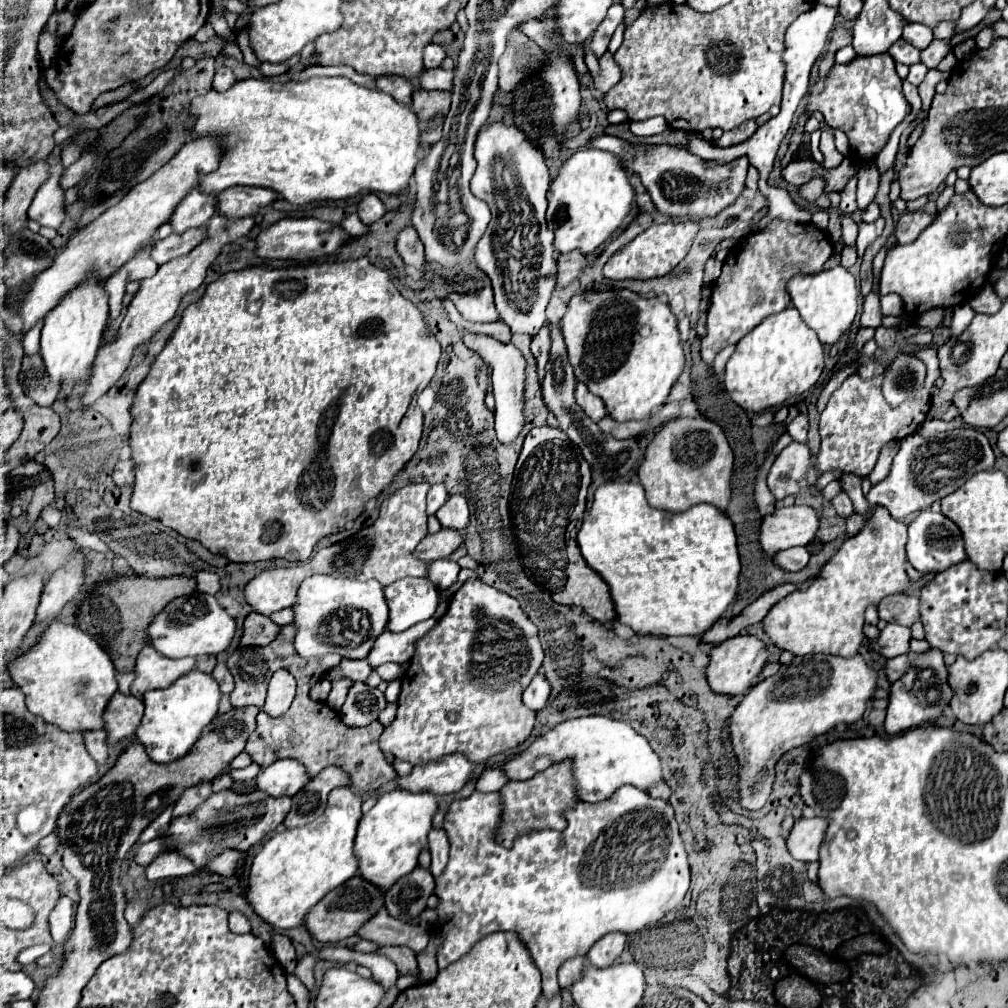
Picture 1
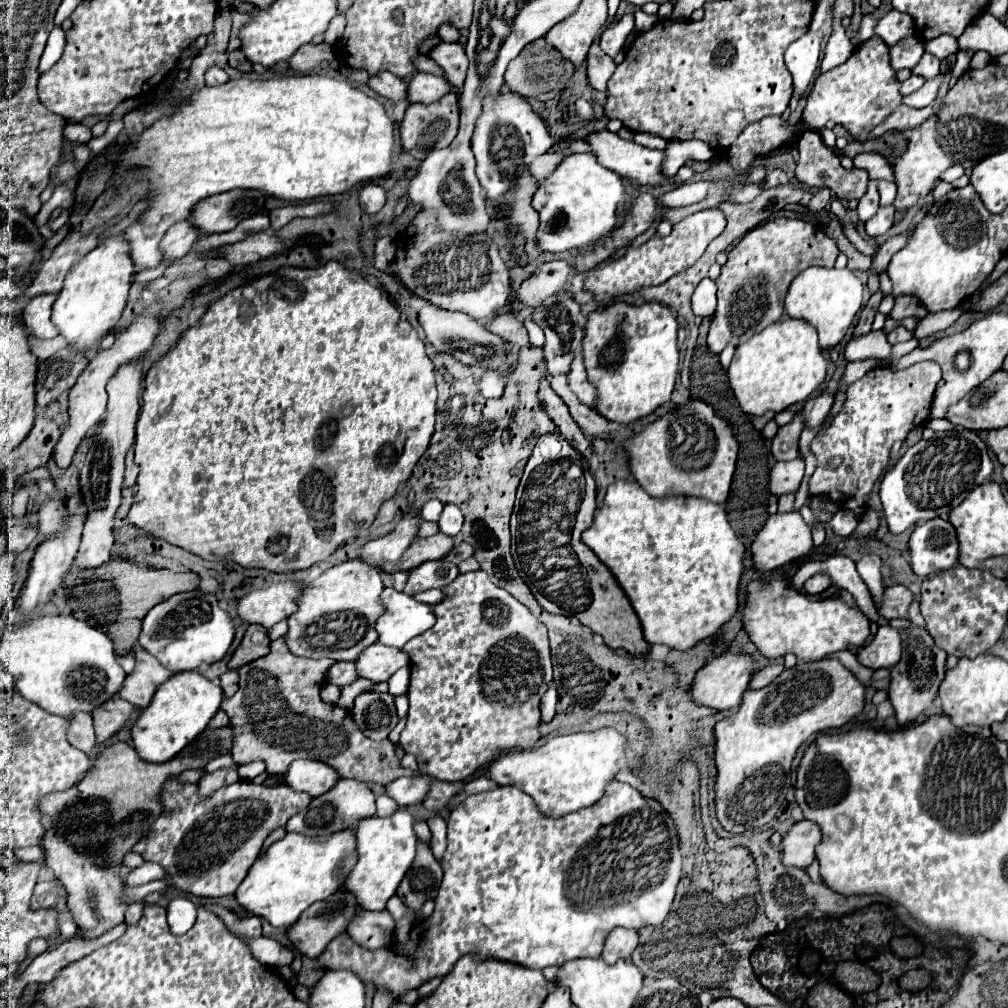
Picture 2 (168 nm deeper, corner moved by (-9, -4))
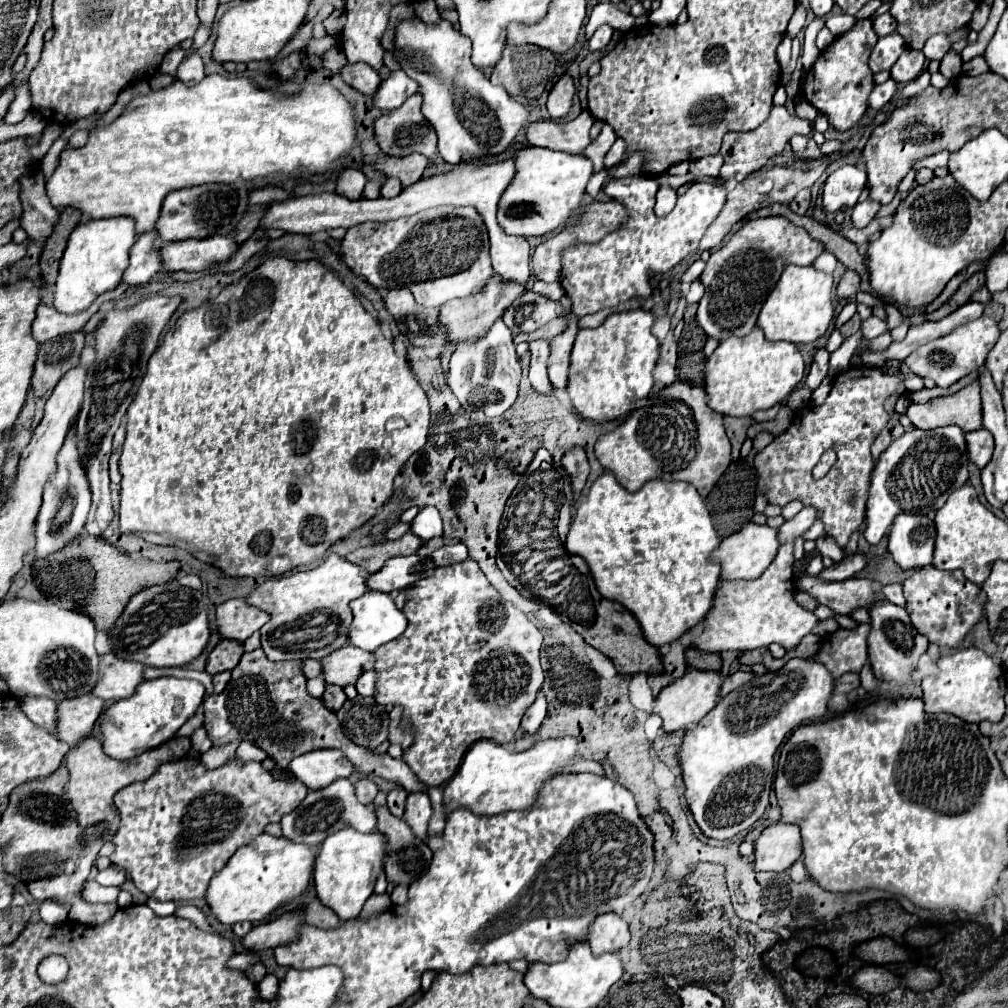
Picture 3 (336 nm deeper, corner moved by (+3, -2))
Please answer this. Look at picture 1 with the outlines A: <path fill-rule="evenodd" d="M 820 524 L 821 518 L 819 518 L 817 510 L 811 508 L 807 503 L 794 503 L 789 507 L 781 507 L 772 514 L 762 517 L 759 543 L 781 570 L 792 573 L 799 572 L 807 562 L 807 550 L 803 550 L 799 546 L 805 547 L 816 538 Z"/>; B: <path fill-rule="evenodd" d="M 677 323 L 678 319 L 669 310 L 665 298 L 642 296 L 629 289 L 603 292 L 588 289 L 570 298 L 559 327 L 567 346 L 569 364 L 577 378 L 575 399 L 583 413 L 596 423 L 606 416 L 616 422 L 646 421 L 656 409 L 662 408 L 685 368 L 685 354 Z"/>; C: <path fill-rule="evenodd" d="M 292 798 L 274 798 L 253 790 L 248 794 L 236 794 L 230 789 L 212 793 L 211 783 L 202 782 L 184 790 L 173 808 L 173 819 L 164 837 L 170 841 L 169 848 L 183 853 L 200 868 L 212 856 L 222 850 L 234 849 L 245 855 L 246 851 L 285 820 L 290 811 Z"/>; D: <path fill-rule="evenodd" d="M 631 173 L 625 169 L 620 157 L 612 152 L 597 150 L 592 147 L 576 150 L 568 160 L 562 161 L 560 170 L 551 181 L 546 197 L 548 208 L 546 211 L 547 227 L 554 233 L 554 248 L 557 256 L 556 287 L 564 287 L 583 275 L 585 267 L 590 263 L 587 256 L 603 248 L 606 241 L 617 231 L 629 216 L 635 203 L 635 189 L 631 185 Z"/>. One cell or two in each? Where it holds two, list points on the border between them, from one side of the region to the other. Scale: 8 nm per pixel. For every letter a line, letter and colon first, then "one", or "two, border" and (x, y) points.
A: two, border (798, 546), (779, 549), (771, 556)
B: two, border (577, 383), (582, 382), (602, 400), (608, 415)
C: two, border (212, 793), (192, 811), (173, 819)
D: two, border (558, 253), (566, 253), (572, 249), (578, 249), (586, 254)

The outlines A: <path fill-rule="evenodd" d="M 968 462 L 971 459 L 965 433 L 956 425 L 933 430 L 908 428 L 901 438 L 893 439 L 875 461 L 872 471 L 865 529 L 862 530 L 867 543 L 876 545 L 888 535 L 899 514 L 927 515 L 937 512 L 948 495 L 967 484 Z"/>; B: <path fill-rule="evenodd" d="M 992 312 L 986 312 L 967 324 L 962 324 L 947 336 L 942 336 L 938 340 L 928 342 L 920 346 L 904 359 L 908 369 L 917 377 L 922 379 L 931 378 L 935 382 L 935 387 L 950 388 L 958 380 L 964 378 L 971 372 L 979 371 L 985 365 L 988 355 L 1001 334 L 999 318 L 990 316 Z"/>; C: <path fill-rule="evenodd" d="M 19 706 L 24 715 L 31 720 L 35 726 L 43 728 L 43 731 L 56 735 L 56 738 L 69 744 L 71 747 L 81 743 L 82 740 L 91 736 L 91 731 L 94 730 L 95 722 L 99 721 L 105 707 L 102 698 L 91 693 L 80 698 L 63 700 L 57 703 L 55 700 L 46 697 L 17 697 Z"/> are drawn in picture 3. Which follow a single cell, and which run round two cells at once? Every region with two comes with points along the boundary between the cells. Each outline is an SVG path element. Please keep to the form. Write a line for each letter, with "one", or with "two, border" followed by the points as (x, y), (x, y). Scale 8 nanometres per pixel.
A: one
B: one
C: two, border (58, 703), (58, 726), (55, 734)

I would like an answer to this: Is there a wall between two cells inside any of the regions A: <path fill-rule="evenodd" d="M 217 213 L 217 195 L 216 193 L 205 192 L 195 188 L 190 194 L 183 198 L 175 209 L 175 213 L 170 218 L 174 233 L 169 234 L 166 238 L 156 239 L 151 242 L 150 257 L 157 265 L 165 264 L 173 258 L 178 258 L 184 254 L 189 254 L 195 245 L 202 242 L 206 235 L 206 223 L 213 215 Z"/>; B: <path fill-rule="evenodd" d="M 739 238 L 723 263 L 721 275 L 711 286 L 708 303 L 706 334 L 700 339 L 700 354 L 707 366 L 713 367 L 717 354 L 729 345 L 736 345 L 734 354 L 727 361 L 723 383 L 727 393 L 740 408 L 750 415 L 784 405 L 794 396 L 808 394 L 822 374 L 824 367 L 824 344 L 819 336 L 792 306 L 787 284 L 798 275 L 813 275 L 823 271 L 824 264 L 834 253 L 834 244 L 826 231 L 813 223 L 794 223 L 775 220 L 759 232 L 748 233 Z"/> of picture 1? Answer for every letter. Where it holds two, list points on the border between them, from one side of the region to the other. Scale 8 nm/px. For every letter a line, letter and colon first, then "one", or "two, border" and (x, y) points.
A: two, border (204, 226), (190, 227), (182, 232), (174, 233)
B: two, border (791, 305), (767, 315), (735, 344)

